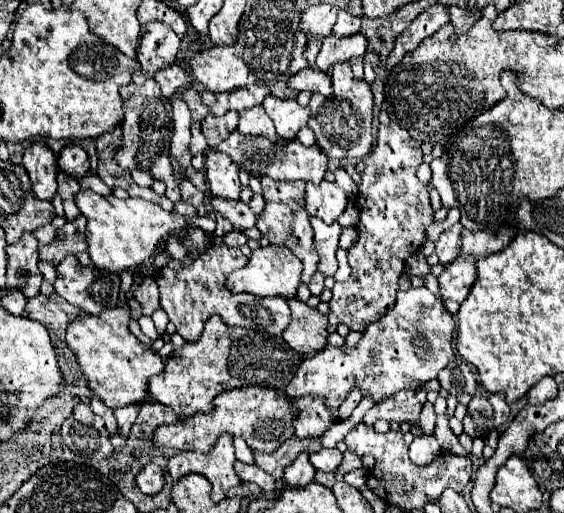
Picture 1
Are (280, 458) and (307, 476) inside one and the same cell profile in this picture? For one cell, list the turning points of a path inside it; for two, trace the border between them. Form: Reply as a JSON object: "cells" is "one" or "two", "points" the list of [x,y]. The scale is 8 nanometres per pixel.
{"cells":"two","points":[[282,481],[284,470],[293,463],[299,453],[305,452],[310,456]]}

